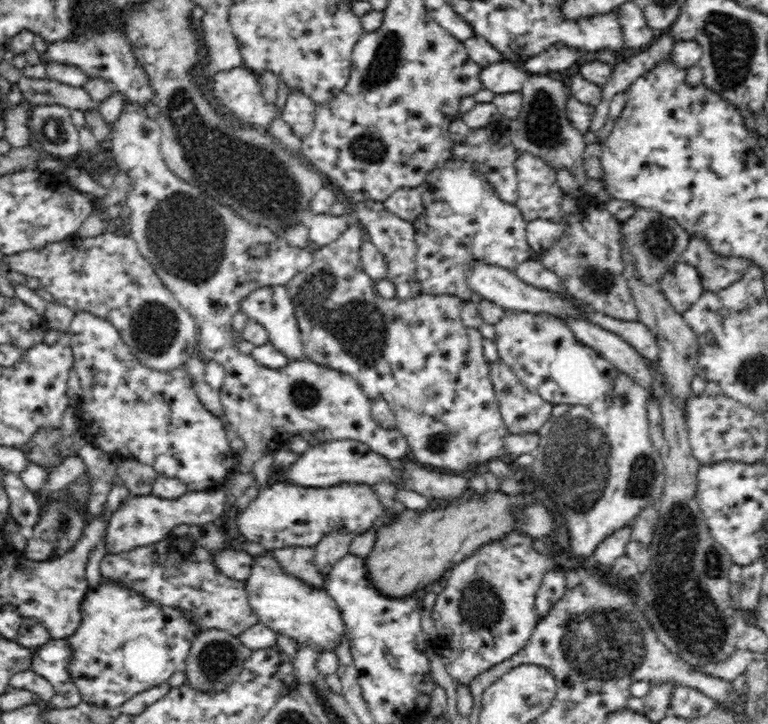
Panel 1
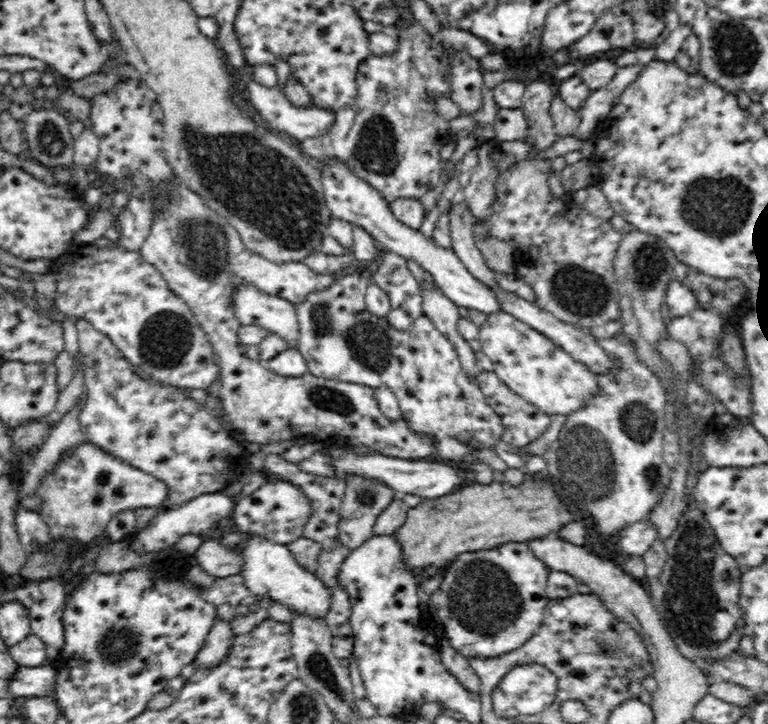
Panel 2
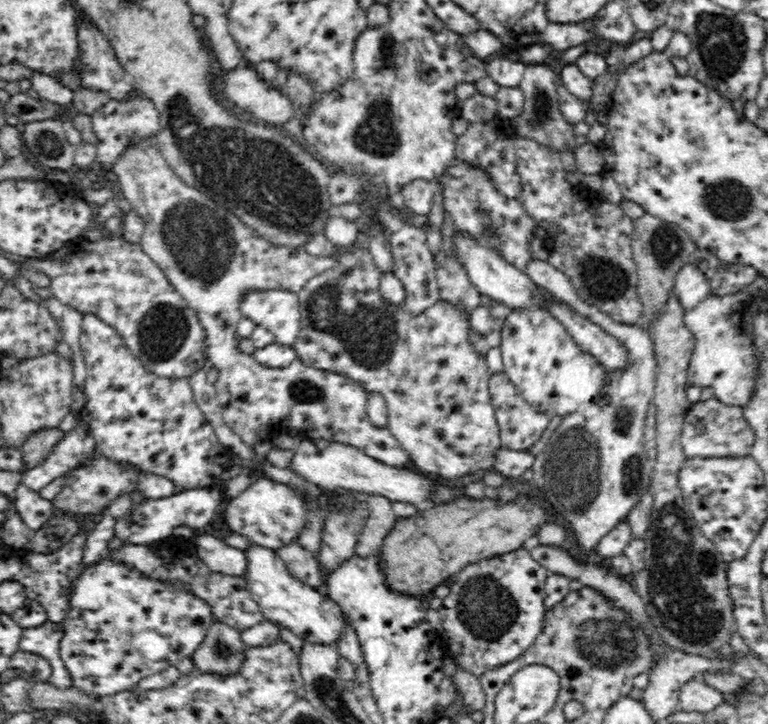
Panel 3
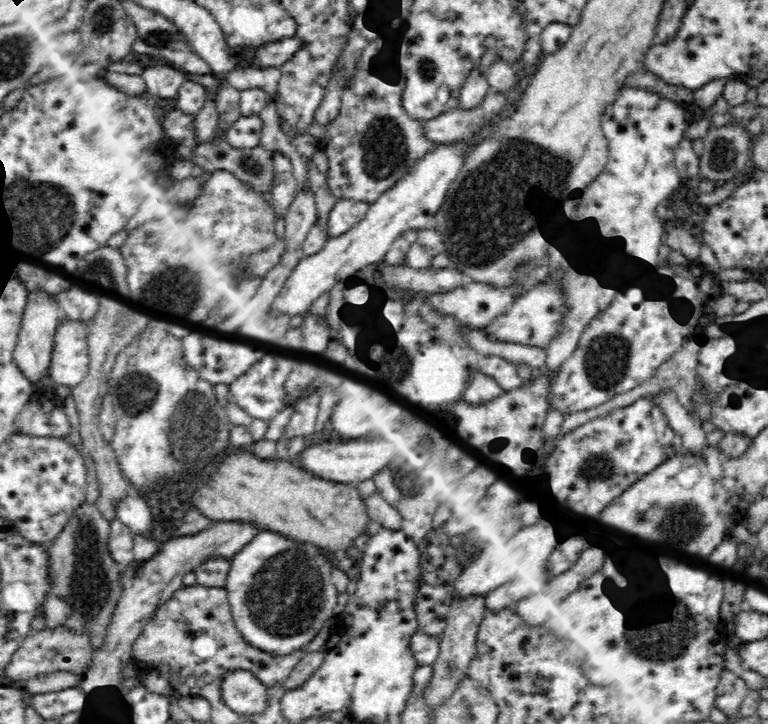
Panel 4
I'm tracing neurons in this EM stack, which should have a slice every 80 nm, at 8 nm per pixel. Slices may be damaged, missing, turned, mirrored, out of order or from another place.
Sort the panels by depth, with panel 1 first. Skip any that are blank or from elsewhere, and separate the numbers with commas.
1, 3, 2, 4

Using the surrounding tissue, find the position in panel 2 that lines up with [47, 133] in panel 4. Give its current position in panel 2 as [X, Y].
[704, 126]

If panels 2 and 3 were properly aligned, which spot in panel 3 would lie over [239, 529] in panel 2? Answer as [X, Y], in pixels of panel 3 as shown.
[230, 529]

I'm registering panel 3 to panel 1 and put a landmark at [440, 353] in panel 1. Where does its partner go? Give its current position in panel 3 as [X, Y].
[446, 360]

